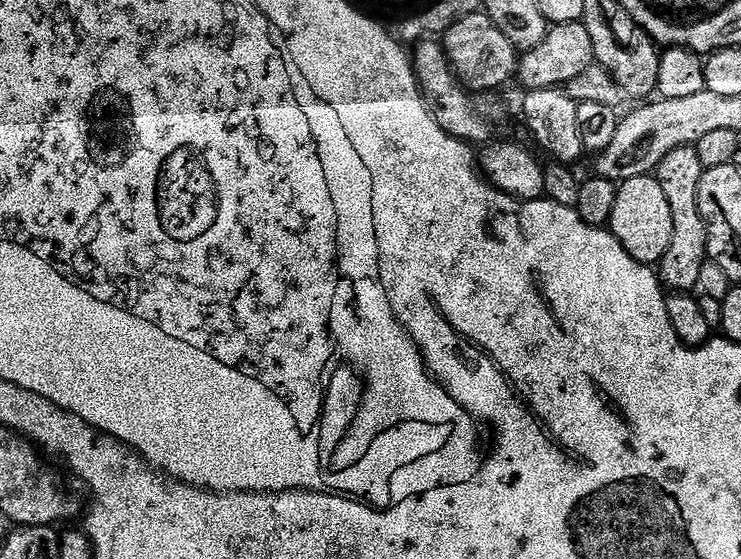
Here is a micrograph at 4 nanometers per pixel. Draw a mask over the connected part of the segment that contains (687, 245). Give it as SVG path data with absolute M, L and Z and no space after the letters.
M689 146L666 154L654 173L666 193L666 202L670 202L670 215L674 218L674 238L670 238L670 250L660 259L658 275L663 287L676 294L688 294L697 287L702 266L710 259L706 222L698 210L698 182L702 182L704 169L695 147Z

